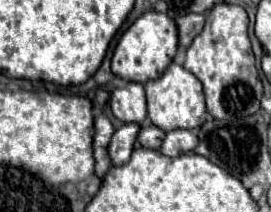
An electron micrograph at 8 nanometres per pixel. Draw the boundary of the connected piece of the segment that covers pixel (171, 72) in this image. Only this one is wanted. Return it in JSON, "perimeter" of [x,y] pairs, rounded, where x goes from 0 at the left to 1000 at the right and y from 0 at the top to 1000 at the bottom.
{"perimeter":[[[627,302],[620,330],[576,368],[531,396],[539,415],[539,462],[546,462],[546,547],[568,594],[583,594],[605,623],[649,613],[649,604],[686,604],[686,613],[731,613],[760,557],[760,481],[753,481],[753,434],[738,377],[679,330],[664,302]]]}

